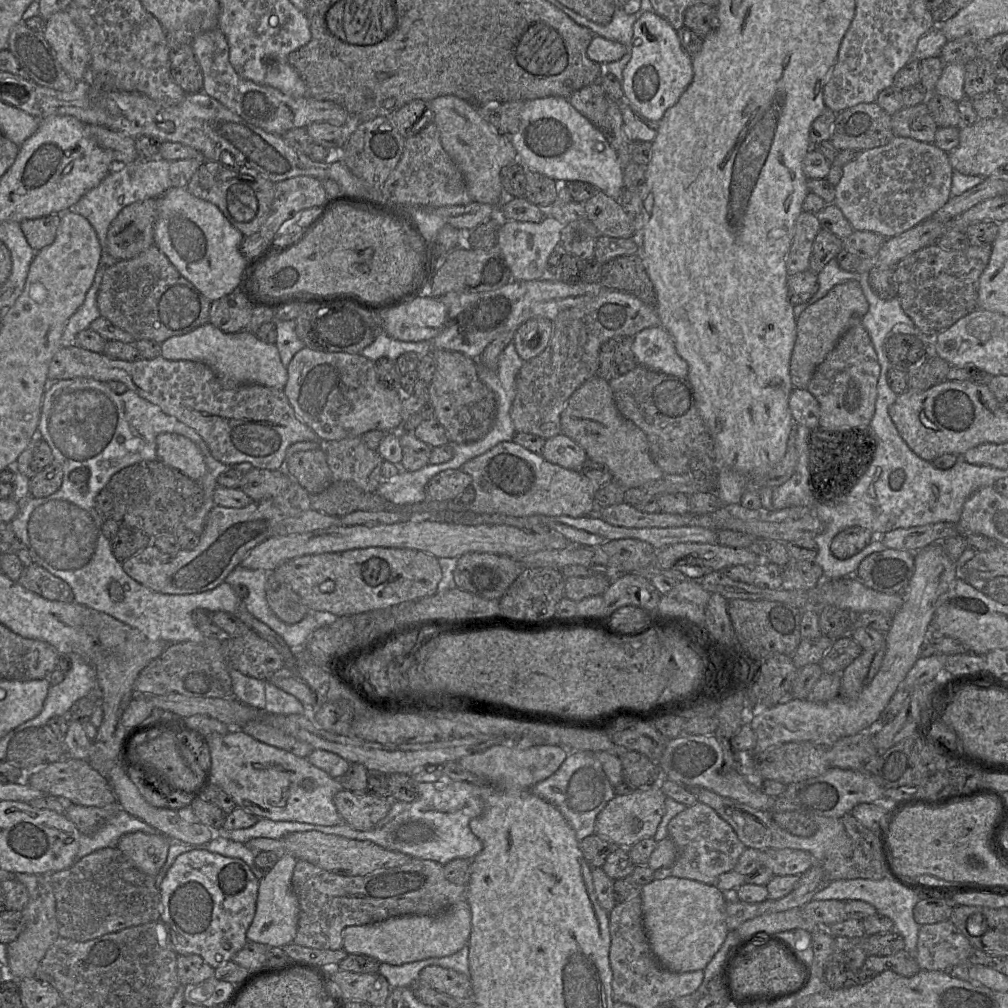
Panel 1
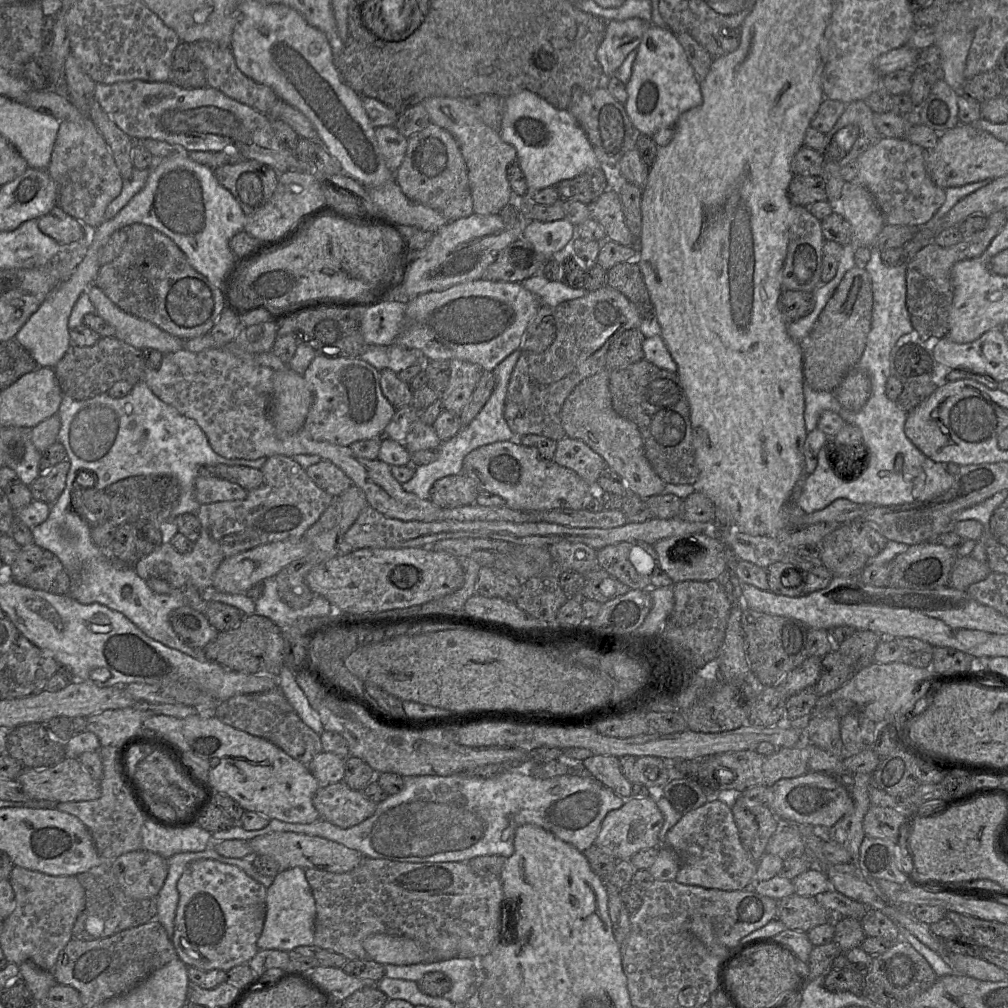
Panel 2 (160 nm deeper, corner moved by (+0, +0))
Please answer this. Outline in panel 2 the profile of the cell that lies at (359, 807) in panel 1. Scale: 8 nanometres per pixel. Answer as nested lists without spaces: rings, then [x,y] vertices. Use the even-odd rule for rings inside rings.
[[[343,781],[320,786],[312,803],[320,820],[340,828],[350,828],[361,823],[375,812],[377,806],[361,791],[350,789]]]

